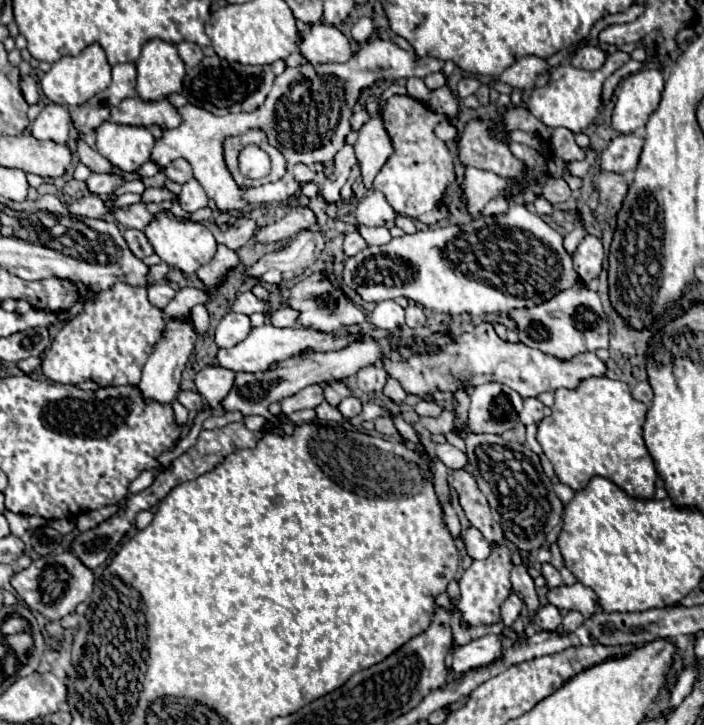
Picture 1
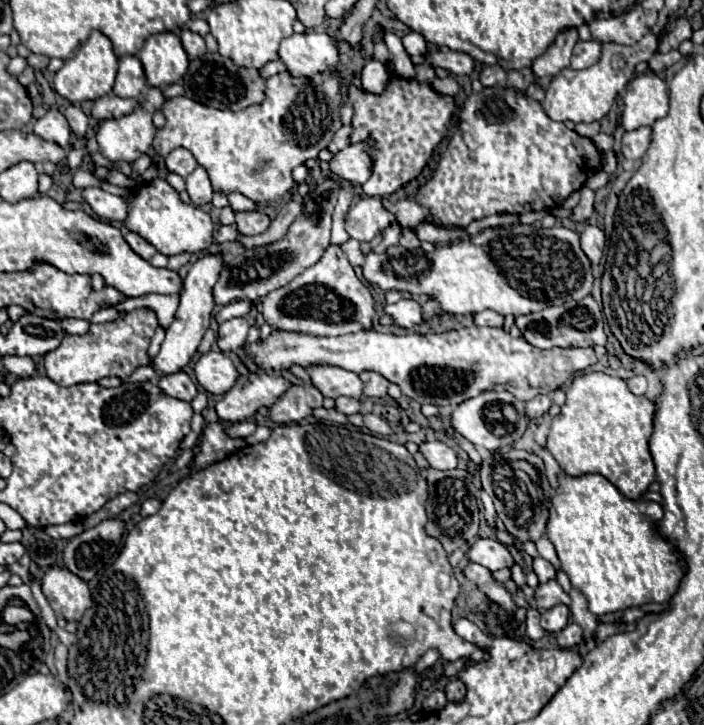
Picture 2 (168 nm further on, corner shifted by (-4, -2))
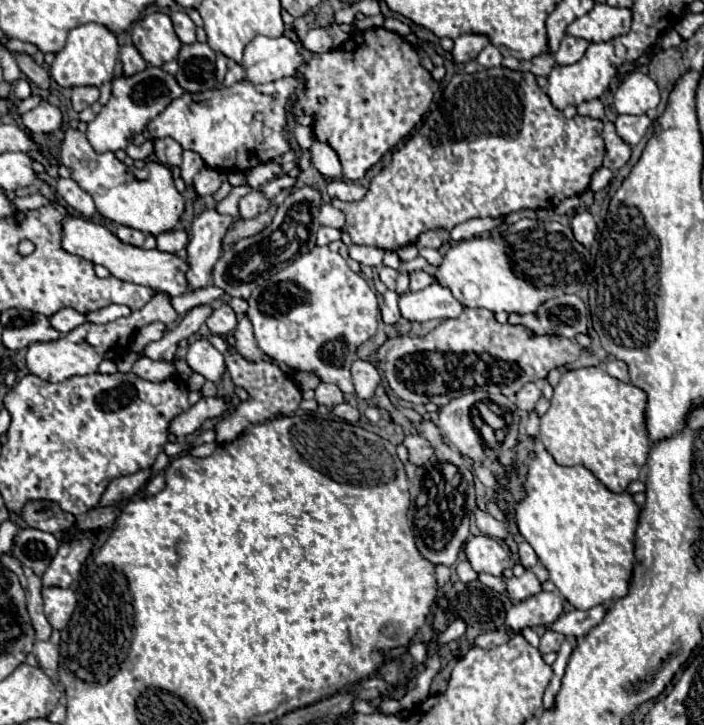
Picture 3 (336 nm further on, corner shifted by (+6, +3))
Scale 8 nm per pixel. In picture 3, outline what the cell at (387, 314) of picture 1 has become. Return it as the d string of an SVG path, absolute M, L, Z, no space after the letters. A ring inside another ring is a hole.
M432 283L430 287L416 293L400 295L398 307L400 307L400 315L406 321L454 319L460 317L460 313L464 311L464 305L454 299L450 289L440 287L438 283Z

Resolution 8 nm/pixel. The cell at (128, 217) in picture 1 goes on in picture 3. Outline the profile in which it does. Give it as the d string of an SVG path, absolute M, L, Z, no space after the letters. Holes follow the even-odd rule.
M58 179L58 187L56 187L58 195L64 197L64 201L74 207L78 213L82 213L84 217L92 217L96 213L96 205L92 201L92 197L80 189L80 185L72 179Z

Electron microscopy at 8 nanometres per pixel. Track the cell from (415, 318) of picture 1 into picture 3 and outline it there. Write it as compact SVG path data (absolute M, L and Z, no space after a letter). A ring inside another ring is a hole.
M416 271L410 275L410 291L420 291L432 283L434 283L434 279L424 271Z

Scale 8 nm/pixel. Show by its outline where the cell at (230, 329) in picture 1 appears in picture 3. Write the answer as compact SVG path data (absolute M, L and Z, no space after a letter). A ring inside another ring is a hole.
M224 305L224 307L214 309L214 313L208 317L206 325L208 325L212 335L224 337L224 335L228 335L230 331L236 329L236 315L228 305Z

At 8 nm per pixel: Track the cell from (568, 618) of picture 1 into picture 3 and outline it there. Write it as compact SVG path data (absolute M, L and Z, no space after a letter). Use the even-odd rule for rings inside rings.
M548 629L542 639L540 639L540 653L550 653L550 651L558 651L558 647L562 645L564 641L564 635L562 633L556 633L552 629Z

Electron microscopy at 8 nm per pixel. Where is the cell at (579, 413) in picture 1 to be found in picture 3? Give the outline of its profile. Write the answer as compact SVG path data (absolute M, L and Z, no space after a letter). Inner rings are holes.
M582 367L566 371L554 389L550 409L540 419L540 441L558 465L584 465L590 469L610 491L622 493L640 477L650 451L650 439L646 429L646 393L632 383L622 383L602 371L600 367Z

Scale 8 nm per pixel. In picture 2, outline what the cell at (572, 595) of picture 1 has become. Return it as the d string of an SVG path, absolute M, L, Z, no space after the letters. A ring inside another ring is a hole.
M548 580L544 584L540 584L534 592L534 602L536 602L536 608L550 608L550 606L556 606L558 602L562 604L570 604L570 596L560 588L560 584L556 580Z

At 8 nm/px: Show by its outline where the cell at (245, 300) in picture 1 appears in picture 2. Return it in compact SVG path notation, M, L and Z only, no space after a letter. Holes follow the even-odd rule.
M230 302L230 304L222 306L222 308L216 312L214 318L216 318L218 324L220 324L220 322L226 322L226 320L236 318L236 316L246 316L248 310L250 310L250 304L248 304L248 302Z

